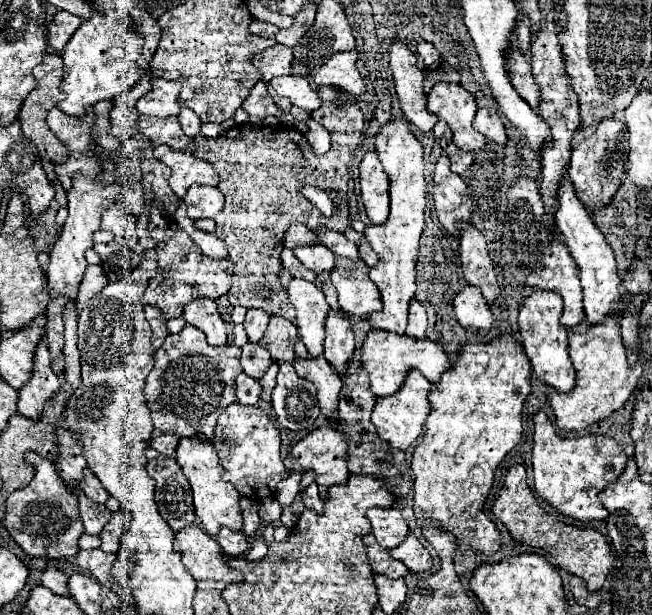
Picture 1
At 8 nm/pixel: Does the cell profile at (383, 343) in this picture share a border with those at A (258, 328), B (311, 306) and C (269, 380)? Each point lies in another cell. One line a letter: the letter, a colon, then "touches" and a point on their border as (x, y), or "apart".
A: apart
B: apart
C: apart

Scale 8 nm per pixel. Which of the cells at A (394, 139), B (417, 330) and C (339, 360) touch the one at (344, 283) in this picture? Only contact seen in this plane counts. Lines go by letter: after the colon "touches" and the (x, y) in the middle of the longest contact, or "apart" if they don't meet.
A: touches (378, 290)
B: apart
C: touches (346, 312)

